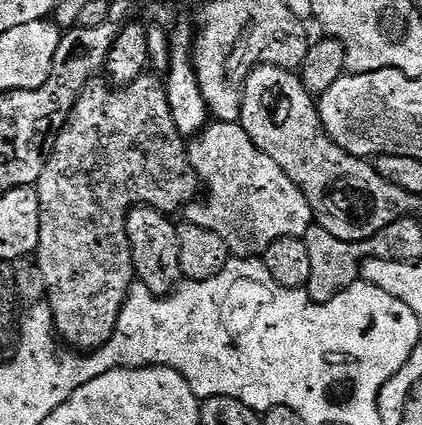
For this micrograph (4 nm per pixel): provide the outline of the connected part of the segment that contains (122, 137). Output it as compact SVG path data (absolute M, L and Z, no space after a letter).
M143 76L134 80L129 86L113 88L107 81L93 80L89 82L86 89L80 94L80 99L74 104L58 140L48 157L46 168L42 168L42 176L36 181L34 187L38 200L40 201L40 240L34 255L36 262L46 280L47 292L46 301L51 308L51 312L56 311L56 298L128 298L129 289L135 285L136 277L133 268L131 246L124 246L128 239L126 224L128 223L128 213L137 206L149 206L159 210L161 214L169 216L175 215L175 210L183 211L185 207L193 201L196 189L201 189L202 183L196 175L196 169L192 166L188 158L188 148L185 135L178 132L174 124L174 116L170 112L168 103L168 92L163 81L156 78Z

